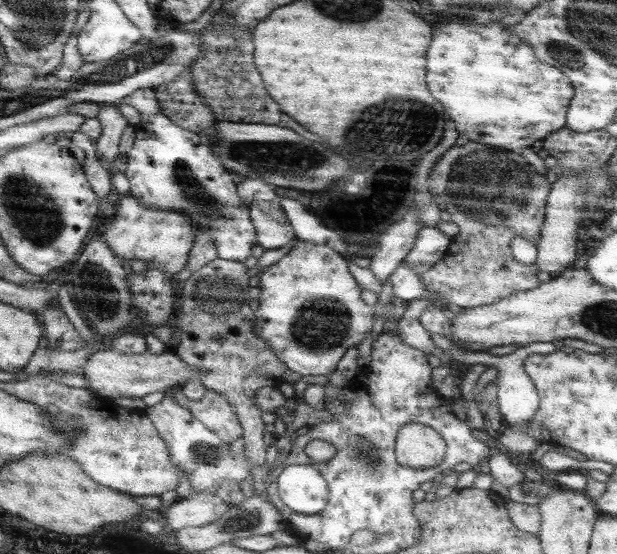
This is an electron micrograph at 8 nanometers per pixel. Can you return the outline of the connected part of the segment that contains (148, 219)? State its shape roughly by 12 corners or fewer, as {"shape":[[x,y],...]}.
{"shape":[[118,202],[101,240],[118,259],[164,275],[183,269],[197,235],[180,212]]}

